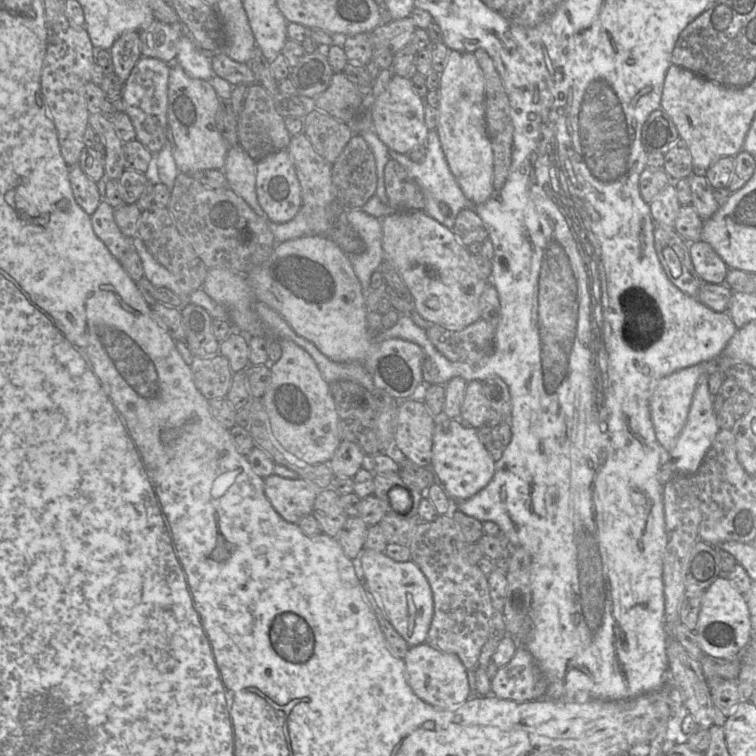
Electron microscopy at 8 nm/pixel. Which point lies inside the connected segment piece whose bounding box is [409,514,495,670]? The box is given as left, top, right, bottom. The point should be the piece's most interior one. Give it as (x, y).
(463, 608)

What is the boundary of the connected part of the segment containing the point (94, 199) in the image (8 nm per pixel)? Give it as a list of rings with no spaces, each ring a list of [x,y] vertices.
[[[78,164],[69,166],[69,181],[78,205],[88,216],[92,215],[103,200],[97,183],[85,174]]]

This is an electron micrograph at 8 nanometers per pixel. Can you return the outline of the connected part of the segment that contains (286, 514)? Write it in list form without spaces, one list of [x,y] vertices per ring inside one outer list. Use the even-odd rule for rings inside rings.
[[[271,474],[270,476],[264,478],[264,493],[270,502],[273,509],[276,513],[285,521],[296,524],[302,517],[312,514],[313,505],[315,499],[317,497],[318,491],[323,489],[316,488],[312,483],[308,482],[305,479],[297,478],[297,479],[289,479],[284,478],[275,474]]]

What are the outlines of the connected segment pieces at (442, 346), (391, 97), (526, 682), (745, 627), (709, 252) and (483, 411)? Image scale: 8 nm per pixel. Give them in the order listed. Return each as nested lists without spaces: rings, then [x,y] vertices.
[[[479,319],[460,331],[430,325],[426,334],[434,347],[449,361],[478,365],[492,352],[495,328]]]
[[[393,74],[387,88],[377,97],[371,97],[372,129],[389,148],[400,154],[408,154],[415,147],[426,145],[429,129],[425,125],[425,99],[414,91],[410,79]]]
[[[519,646],[512,659],[499,668],[491,679],[491,695],[516,702],[547,699],[548,683],[532,654],[523,646]]]
[[[726,575],[717,578],[705,590],[694,632],[705,655],[718,659],[739,657],[750,642],[753,630],[746,596],[732,584]]]
[[[706,241],[689,244],[689,253],[698,276],[705,283],[724,284],[729,267]]]
[[[481,381],[467,382],[461,406],[460,419],[474,429],[486,425],[490,407],[484,395]]]

